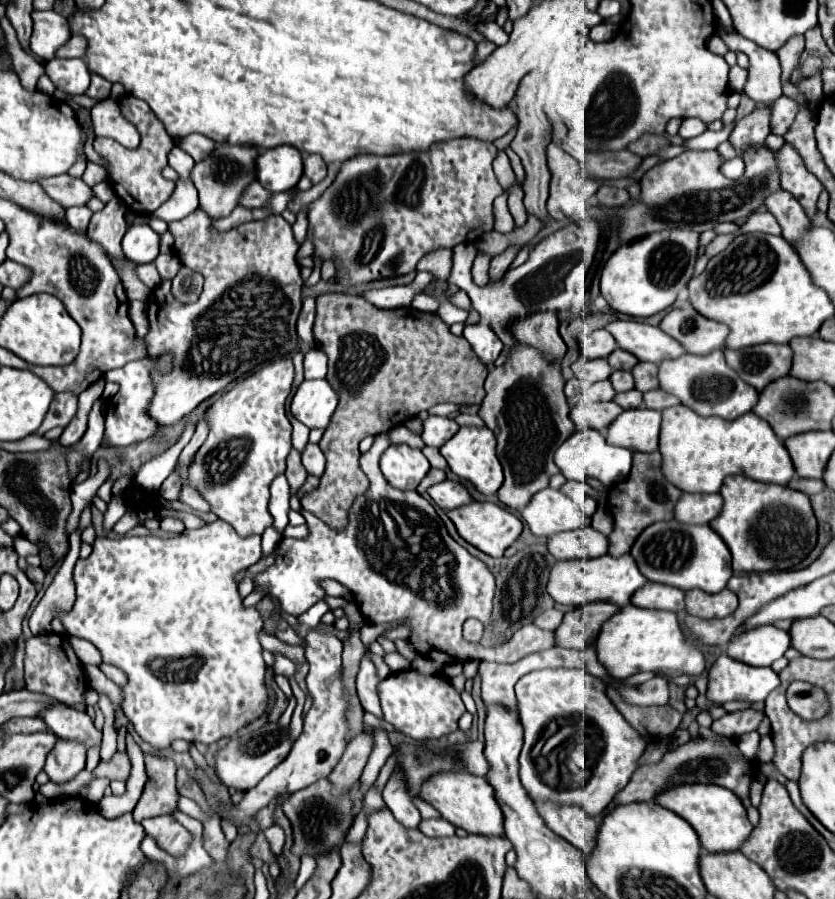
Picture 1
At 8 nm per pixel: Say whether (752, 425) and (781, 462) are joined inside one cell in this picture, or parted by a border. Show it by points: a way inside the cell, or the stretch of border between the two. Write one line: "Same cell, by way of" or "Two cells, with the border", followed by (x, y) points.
Same cell, by way of (773, 445), (771, 462)

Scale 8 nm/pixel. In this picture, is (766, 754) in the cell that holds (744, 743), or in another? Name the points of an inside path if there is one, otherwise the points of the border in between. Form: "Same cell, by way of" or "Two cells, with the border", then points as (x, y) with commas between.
Two cells, with the border (755, 760), (760, 746), (760, 736)

